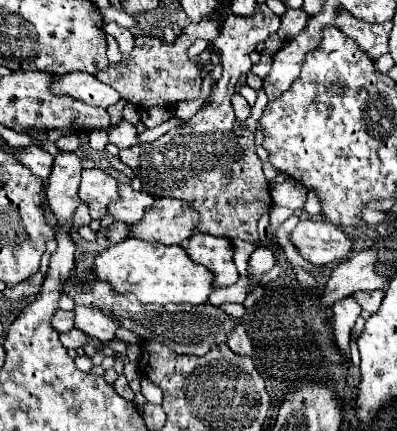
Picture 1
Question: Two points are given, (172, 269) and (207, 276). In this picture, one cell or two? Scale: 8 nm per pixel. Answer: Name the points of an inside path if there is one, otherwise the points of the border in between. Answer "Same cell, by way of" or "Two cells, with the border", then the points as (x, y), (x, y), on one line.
Same cell, by way of (189, 278)

